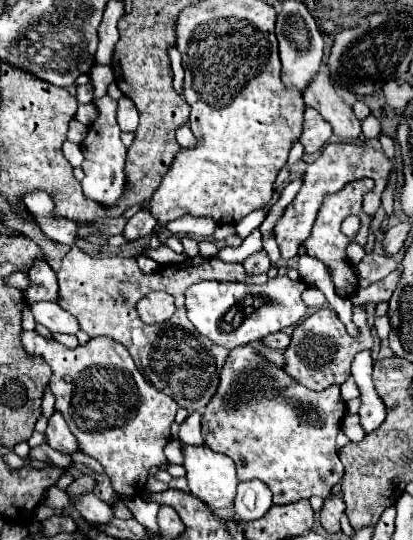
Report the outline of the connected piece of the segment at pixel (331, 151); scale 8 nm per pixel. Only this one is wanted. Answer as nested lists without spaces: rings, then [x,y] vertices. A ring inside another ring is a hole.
[[[329,143],[323,149],[321,157],[307,167],[303,187],[299,189],[297,197],[293,199],[293,203],[289,203],[283,217],[275,225],[275,239],[277,239],[277,245],[279,245],[281,257],[283,259],[297,257],[297,251],[303,245],[303,239],[307,239],[311,235],[311,229],[315,225],[315,219],[317,219],[319,209],[323,205],[323,199],[327,195],[341,191],[353,179],[371,177],[375,181],[375,185],[377,185],[377,191],[379,191],[377,195],[381,197],[381,193],[385,191],[385,183],[387,183],[391,167],[393,167],[391,159],[381,149],[371,149],[371,147],[353,145],[353,143]]]

